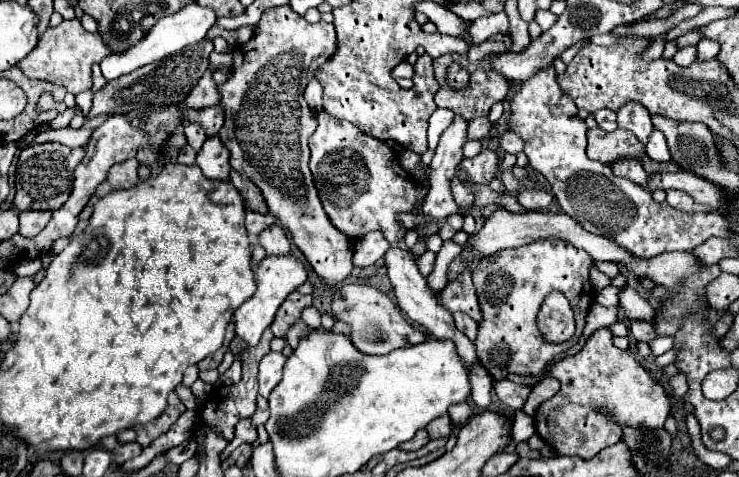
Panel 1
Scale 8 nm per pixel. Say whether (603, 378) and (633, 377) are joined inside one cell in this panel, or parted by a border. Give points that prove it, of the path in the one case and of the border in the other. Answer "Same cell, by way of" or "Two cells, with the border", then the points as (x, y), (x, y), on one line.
Same cell, by way of (612, 388)

